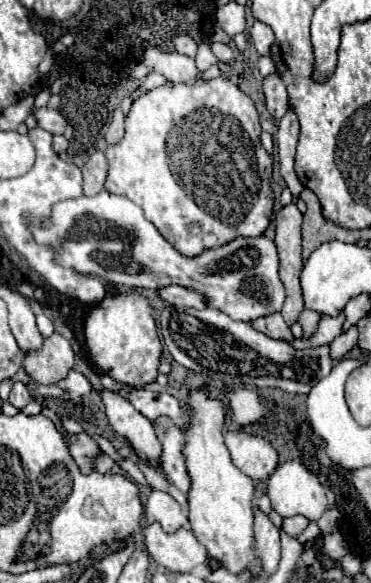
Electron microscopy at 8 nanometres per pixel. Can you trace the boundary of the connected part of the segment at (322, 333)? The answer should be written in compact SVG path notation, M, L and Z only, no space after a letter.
M340 314L340 316L336 316L336 318L324 316L324 318L320 320L320 326L318 326L318 330L314 332L312 338L294 340L294 342L288 342L288 344L290 344L290 346L296 346L298 350L308 348L308 346L324 346L324 344L330 344L336 336L342 334L342 324L344 324L344 314Z

